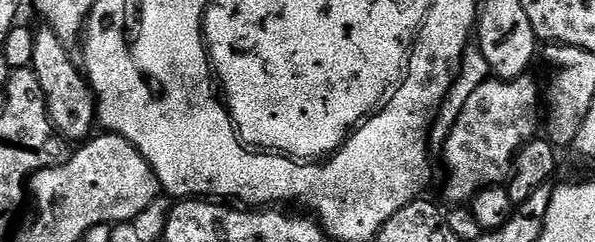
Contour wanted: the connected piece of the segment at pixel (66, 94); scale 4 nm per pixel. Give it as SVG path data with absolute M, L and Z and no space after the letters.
M48 27L41 28L33 30L34 46L29 68L33 69L36 79L40 79L40 91L44 91L48 115L55 133L67 143L85 142L96 129L94 90L90 88L90 82L86 80L79 62L70 58L71 50L62 44L56 31Z

